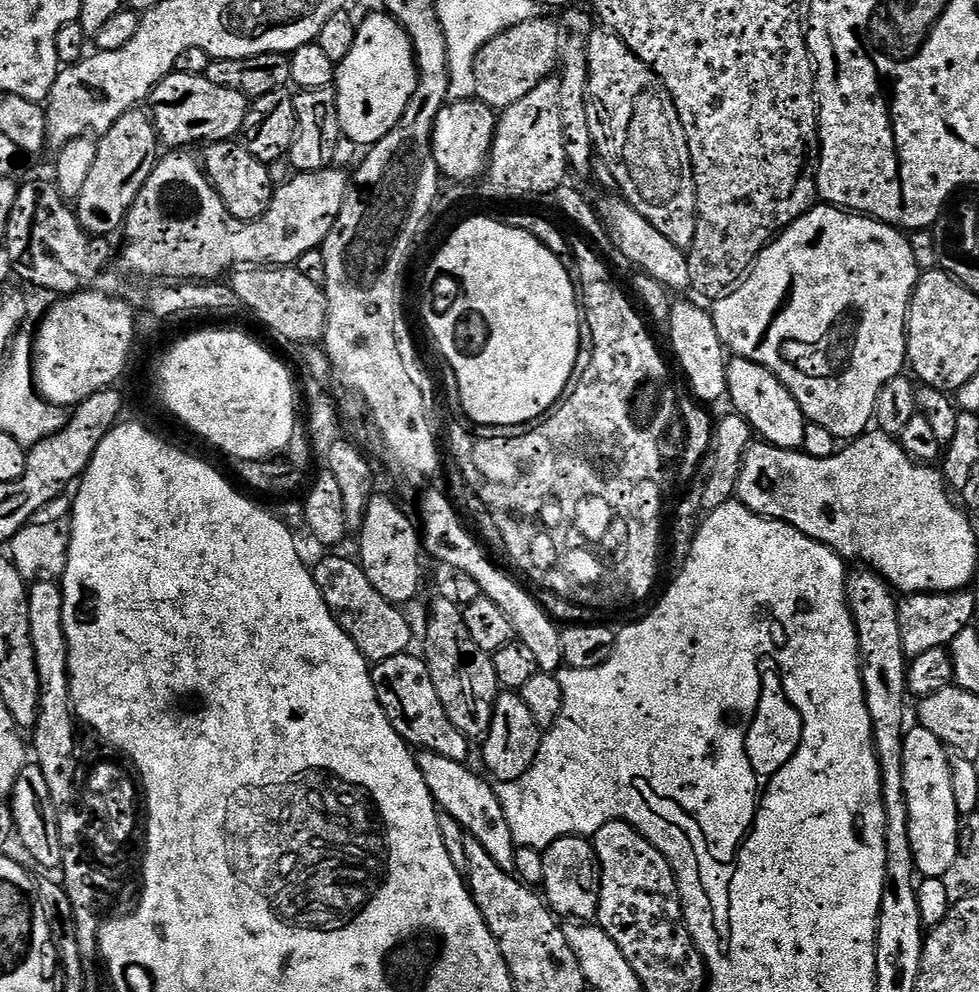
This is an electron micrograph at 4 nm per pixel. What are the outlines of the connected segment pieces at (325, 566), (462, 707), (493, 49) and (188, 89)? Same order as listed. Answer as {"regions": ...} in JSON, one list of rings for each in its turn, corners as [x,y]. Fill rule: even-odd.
{"regions":[[[[328,556],[325,560],[320,560],[311,569],[314,582],[326,602],[326,606],[332,611],[332,617],[342,626],[342,630],[358,646],[358,650],[364,655],[364,659],[369,662],[379,662],[386,658],[405,655],[412,644],[412,628],[408,625],[408,620],[403,616],[401,609],[397,605],[386,602],[374,586],[370,586],[370,580],[366,578],[364,569],[360,567],[355,559],[347,560],[344,556]]],[[[445,598],[433,602],[432,613],[428,616],[428,629],[424,632],[422,658],[428,664],[434,690],[438,690],[438,698],[452,725],[469,738],[487,736],[501,687],[494,674],[491,655],[474,646],[466,630],[461,605]]],[[[541,18],[514,26],[498,34],[498,38],[486,42],[474,62],[475,99],[487,108],[503,110],[514,106],[518,98],[526,98],[530,90],[534,90],[557,71],[561,39],[559,26],[552,20]]],[[[172,71],[158,87],[152,90],[150,97],[150,115],[152,125],[156,128],[156,135],[161,145],[169,144],[167,147],[172,150],[184,150],[187,144],[218,144],[231,141],[239,137],[240,127],[248,113],[249,97],[244,96],[238,90],[230,90],[222,86],[214,86],[204,75],[195,76],[192,73],[180,73]]]]}

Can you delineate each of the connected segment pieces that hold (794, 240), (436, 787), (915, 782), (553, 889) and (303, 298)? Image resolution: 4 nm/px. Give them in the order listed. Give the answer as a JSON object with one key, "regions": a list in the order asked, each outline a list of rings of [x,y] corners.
{"regions":[[[[816,206],[811,212],[799,216],[768,247],[763,248],[747,276],[727,296],[721,296],[715,301],[710,311],[718,338],[733,357],[749,360],[770,370],[779,378],[782,386],[790,390],[790,394],[804,412],[805,421],[826,426],[826,430],[830,430],[830,434],[834,434],[837,441],[851,442],[869,431],[876,414],[878,394],[882,394],[888,382],[905,371],[908,359],[908,307],[912,305],[912,295],[916,293],[916,283],[921,275],[922,270],[916,265],[909,237],[901,229],[882,220],[874,220],[871,216],[849,214],[831,206]]],[[[421,751],[418,763],[422,770],[422,778],[439,811],[445,817],[453,816],[468,831],[467,835],[478,841],[482,850],[486,850],[486,854],[490,854],[490,858],[503,872],[511,873],[514,869],[514,845],[510,826],[506,822],[506,814],[496,797],[495,787],[483,775],[475,776],[467,768],[469,766],[467,763],[442,758],[437,752]]],[[[909,727],[900,755],[904,767],[904,797],[908,807],[908,834],[917,873],[924,878],[942,878],[958,854],[961,814],[954,806],[954,782],[949,749],[930,730]]],[[[562,836],[543,849],[544,882],[542,896],[557,917],[569,916],[572,922],[592,922],[600,905],[600,874],[596,849],[585,837]]],[[[244,266],[231,273],[230,287],[237,301],[245,304],[274,335],[303,346],[323,341],[328,317],[324,289],[303,277],[294,266]]]]}

